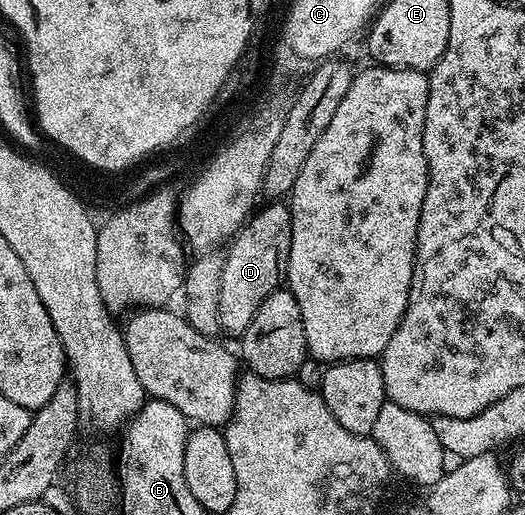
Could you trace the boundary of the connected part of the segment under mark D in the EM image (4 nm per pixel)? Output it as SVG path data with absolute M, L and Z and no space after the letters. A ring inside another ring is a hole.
M274 200L250 215L245 226L234 235L225 255L220 281L219 328L223 335L241 336L252 324L260 304L283 285L292 244L292 216L289 205Z

